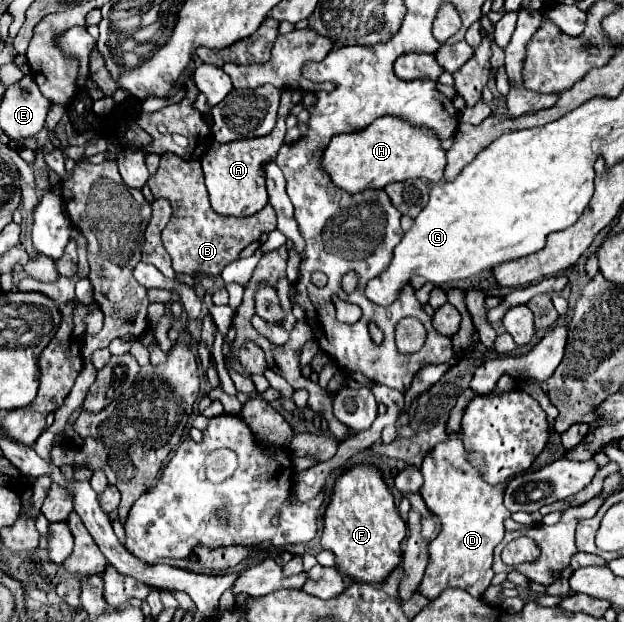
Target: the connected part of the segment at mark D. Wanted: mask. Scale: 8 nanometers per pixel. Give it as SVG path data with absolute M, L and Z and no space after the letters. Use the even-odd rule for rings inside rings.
M460 431L448 433L446 441L424 457L420 471L424 477L420 495L442 523L440 535L430 543L430 563L420 583L420 593L434 599L444 589L464 589L472 597L480 597L494 575L492 553L504 537L504 519L510 517L502 503L506 483L488 485L484 481L480 471L468 461L468 449L464 449Z

